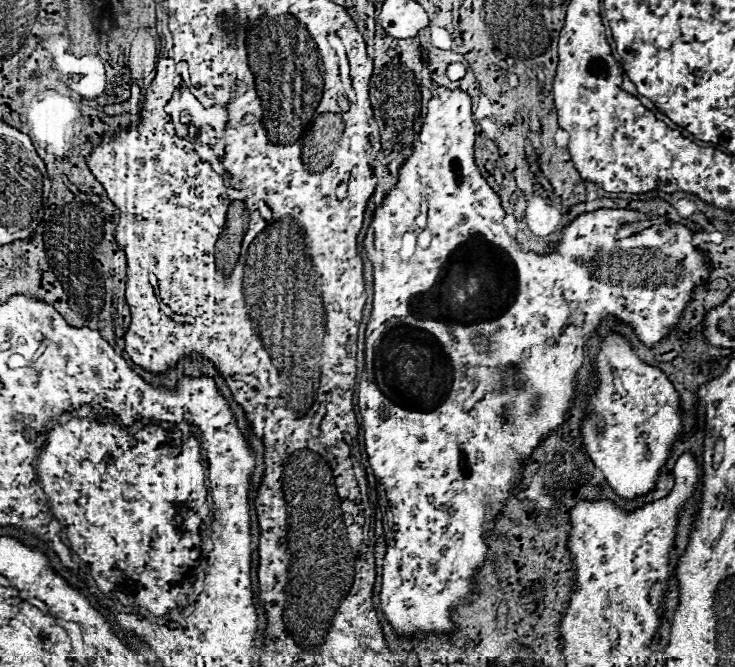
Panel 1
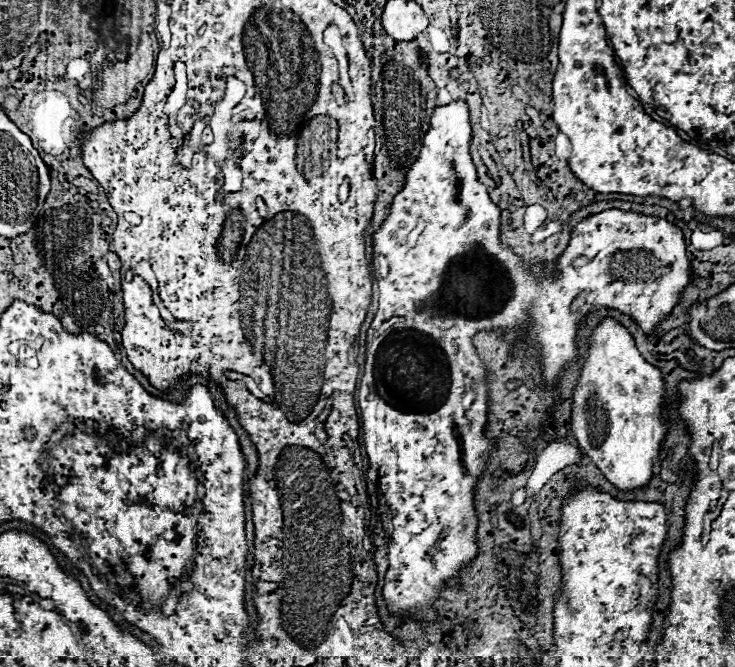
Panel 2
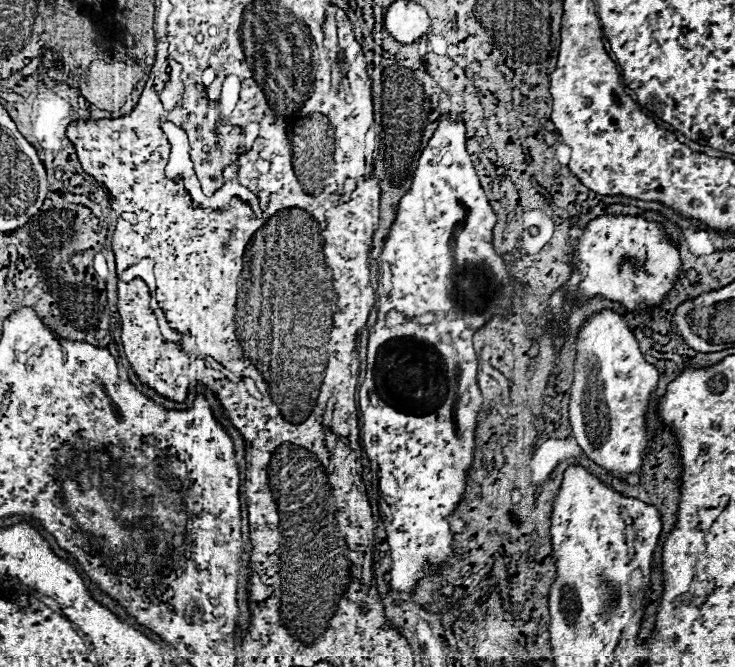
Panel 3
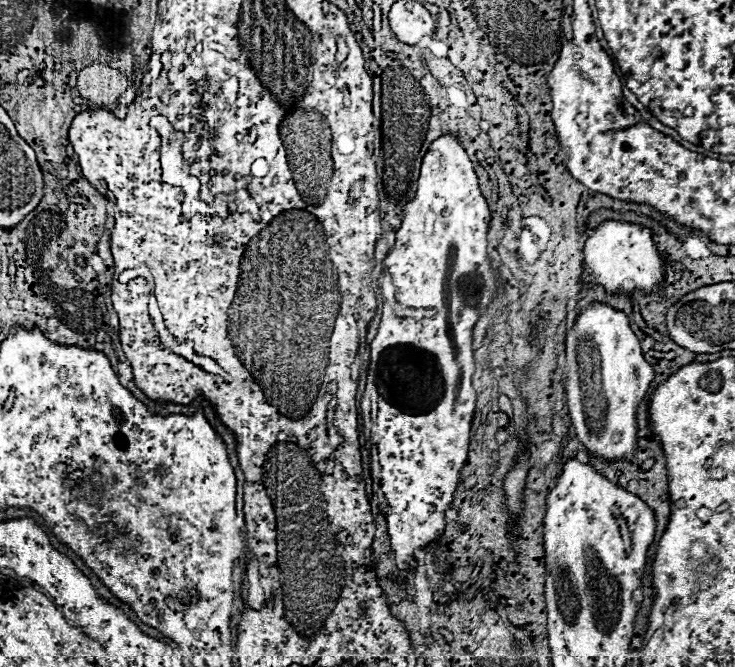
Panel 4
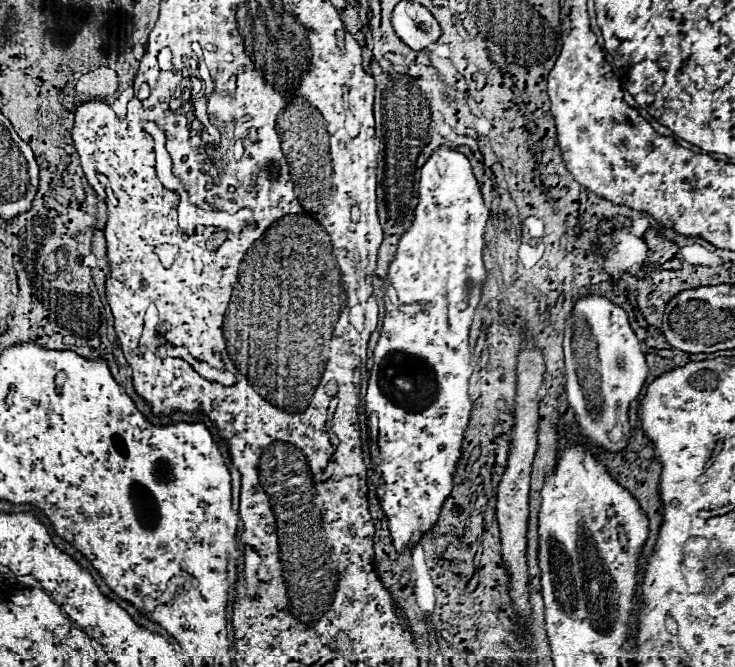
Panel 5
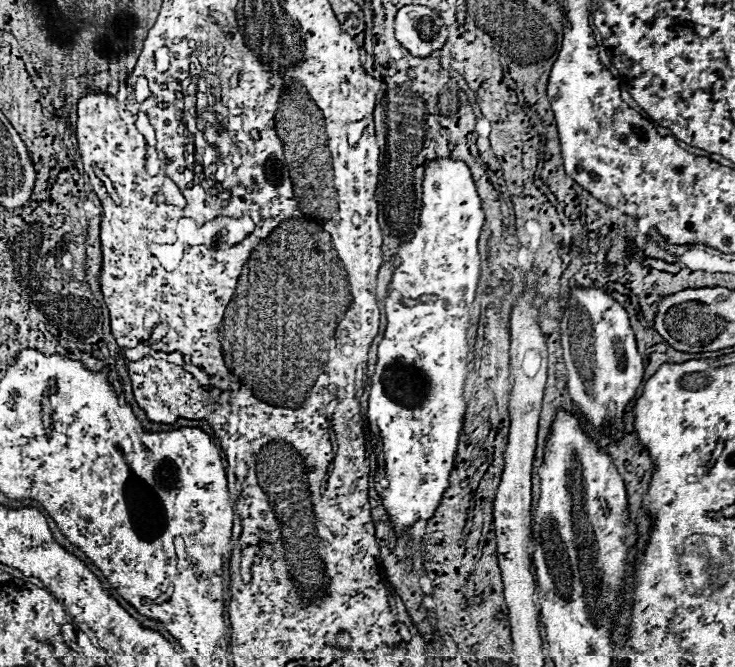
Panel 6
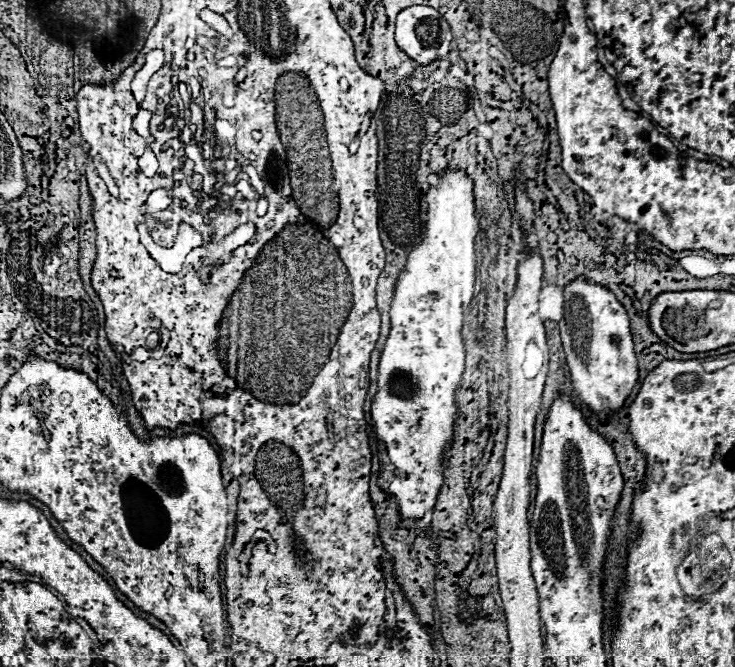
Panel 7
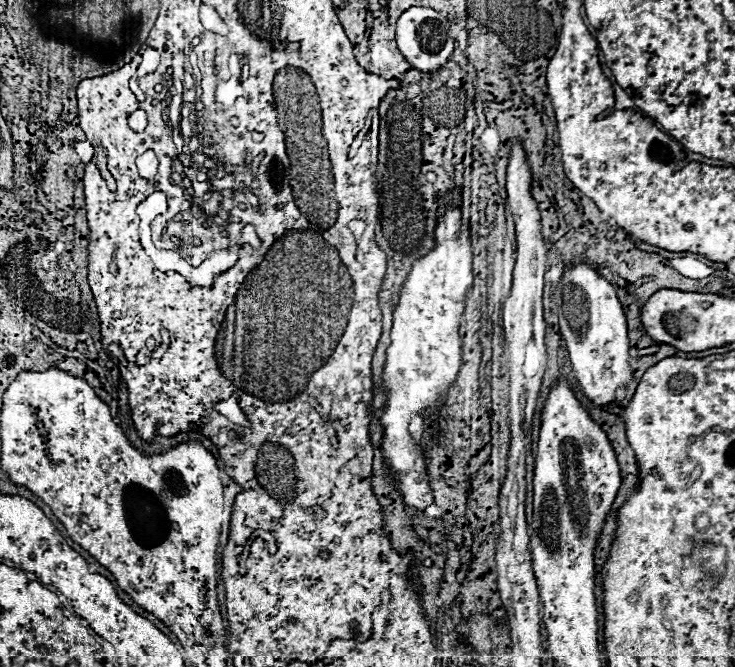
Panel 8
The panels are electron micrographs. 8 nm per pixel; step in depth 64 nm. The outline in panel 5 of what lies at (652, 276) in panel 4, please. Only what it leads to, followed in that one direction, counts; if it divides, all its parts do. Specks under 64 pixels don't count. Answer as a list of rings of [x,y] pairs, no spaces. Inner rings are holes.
[[[630,228],[612,230],[600,238],[600,244],[608,250],[604,270],[614,280],[620,278],[620,272],[632,272],[636,278],[644,276],[644,268],[650,264],[646,256],[648,248],[640,236],[630,234]]]

